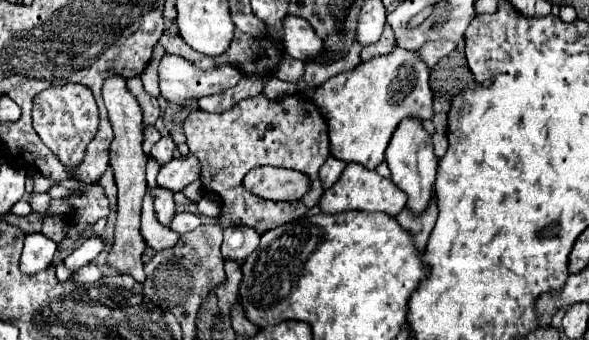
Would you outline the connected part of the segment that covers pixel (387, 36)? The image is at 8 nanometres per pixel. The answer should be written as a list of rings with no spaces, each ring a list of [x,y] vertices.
[[[386,23],[381,40],[379,40],[379,42],[375,42],[375,44],[369,44],[369,46],[365,46],[365,48],[363,48],[363,52],[361,52],[361,60],[365,62],[365,60],[369,60],[369,58],[373,58],[373,56],[389,54],[391,53],[391,50],[394,49],[394,44],[395,36],[393,30],[391,26]]]

